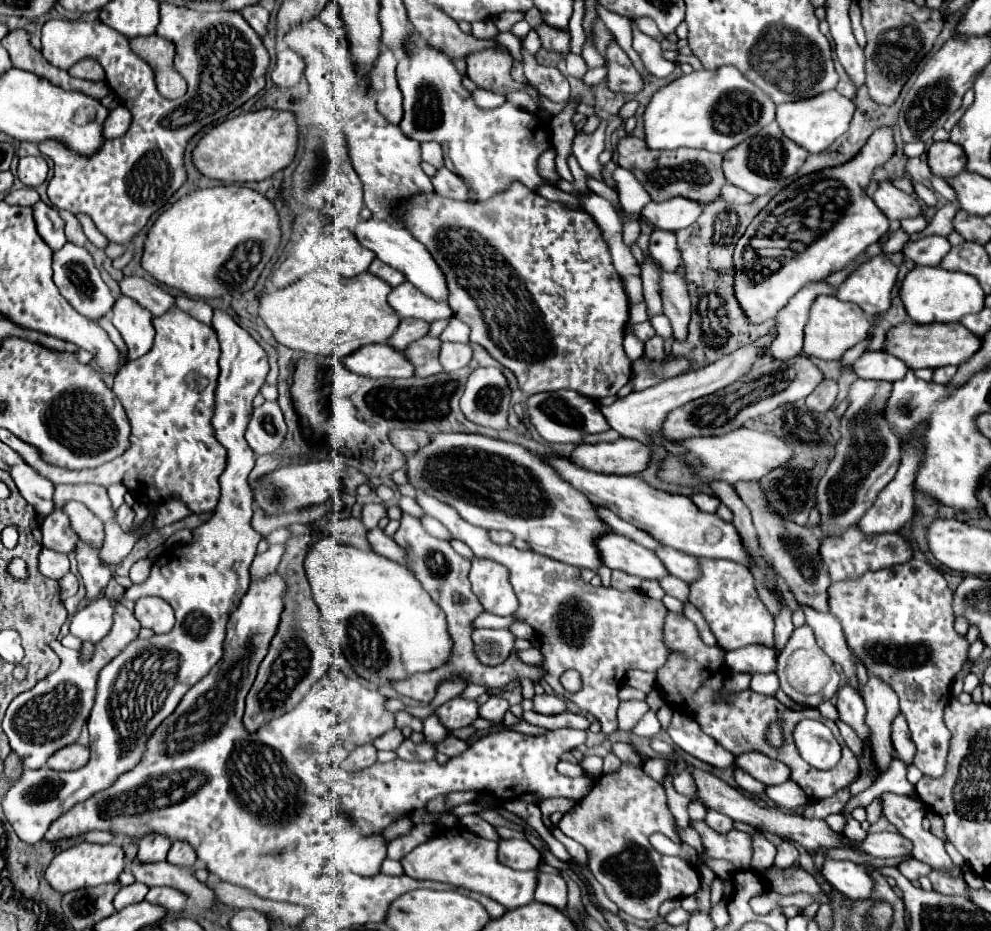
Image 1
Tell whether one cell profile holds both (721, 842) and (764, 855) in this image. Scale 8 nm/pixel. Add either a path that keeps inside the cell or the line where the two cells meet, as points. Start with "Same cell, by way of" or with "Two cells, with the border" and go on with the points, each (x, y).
Two cells, with the border (733, 828), (748, 832), (753, 837), (754, 854), (751, 860), (752, 869)

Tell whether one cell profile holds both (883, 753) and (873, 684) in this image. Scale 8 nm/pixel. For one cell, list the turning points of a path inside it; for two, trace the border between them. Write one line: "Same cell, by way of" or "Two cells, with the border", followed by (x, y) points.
Same cell, by way of (876, 717), (876, 698)

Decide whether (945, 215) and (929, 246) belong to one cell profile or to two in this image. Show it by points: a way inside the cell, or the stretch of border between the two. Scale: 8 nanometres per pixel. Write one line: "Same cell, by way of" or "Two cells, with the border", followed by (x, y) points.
Two cells, with the border (910, 240), (917, 241), (918, 239), (923, 239), (924, 237), (929, 237), (932, 235), (939, 235), (948, 238)

